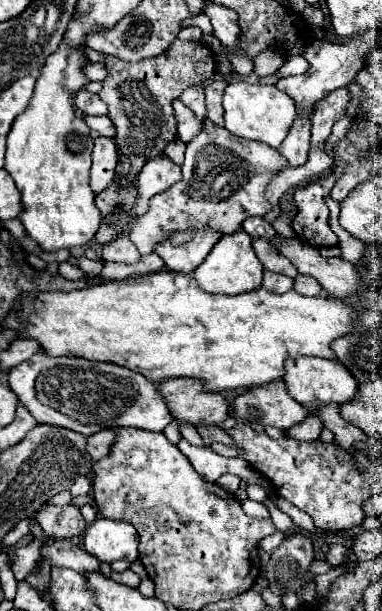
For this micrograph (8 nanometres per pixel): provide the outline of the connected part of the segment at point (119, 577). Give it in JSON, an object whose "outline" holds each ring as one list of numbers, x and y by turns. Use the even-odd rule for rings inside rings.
{"outline":[[125,570,125,572,121,572,121,574,115,574,115,572,113,572,111,578,113,578,115,582,119,582,119,584,129,586,129,588,137,588,137,586,139,586,139,576,133,574,131,570]]}

